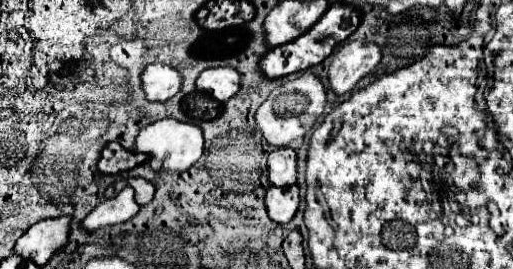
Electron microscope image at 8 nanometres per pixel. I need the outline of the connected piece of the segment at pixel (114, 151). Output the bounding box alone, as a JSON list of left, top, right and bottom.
[99,142,143,174]

